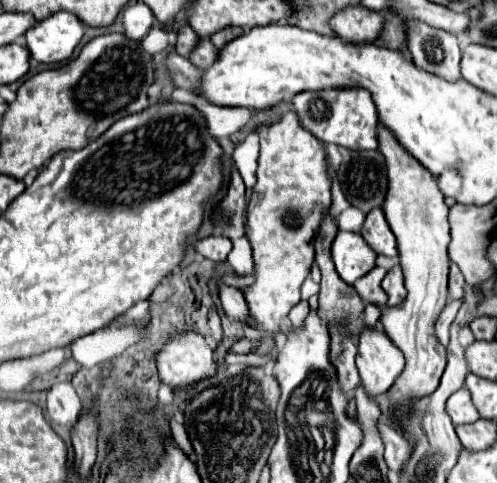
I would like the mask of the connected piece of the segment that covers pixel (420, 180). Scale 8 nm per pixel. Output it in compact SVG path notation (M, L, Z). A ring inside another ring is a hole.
M379 124L379 152L385 156L385 168L387 168L387 196L383 204L383 212L387 216L387 222L397 238L397 250L399 250L399 264L403 268L405 276L405 288L407 298L399 306L391 306L383 312L383 328L387 336L393 340L393 344L405 354L405 370L391 386L387 400L401 402L411 400L415 396L431 394L441 380L441 374L445 370L445 348L439 346L439 342L433 336L433 322L441 314L445 300L447 300L447 274L449 274L449 258L447 258L447 246L449 246L449 222L447 212L449 206L443 202L443 192L437 188L435 176L421 166L421 162L405 148L401 148L399 140Z

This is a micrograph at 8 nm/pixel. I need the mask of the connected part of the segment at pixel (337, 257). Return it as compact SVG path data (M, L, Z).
M339 230L331 246L331 256L337 274L353 284L357 278L365 276L375 266L375 252L365 244L365 240L355 232Z

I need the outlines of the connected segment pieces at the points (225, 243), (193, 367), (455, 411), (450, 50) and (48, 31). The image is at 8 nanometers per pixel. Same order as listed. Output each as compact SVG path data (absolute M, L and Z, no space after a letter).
M209 236L195 242L195 252L199 252L201 256L213 262L223 262L231 252L231 242L229 238L223 238L223 236Z
M173 332L155 354L159 378L171 388L185 388L215 374L213 350L199 332Z
M465 386L461 390L457 390L447 400L447 412L449 412L453 424L469 424L469 422L477 422L479 420L479 412L473 406L469 390Z
M409 22L407 44L417 68L433 72L445 80L457 80L461 50L457 36L427 26L425 22Z
M57 12L25 32L25 46L37 62L63 62L79 44L83 28L83 22L79 22L79 18L71 12Z

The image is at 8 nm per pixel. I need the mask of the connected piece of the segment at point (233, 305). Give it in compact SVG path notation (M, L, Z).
M219 284L219 298L221 298L225 314L231 320L239 320L239 322L247 324L249 310L247 310L247 302L245 302L241 290L237 290L233 286L227 286L227 284Z

